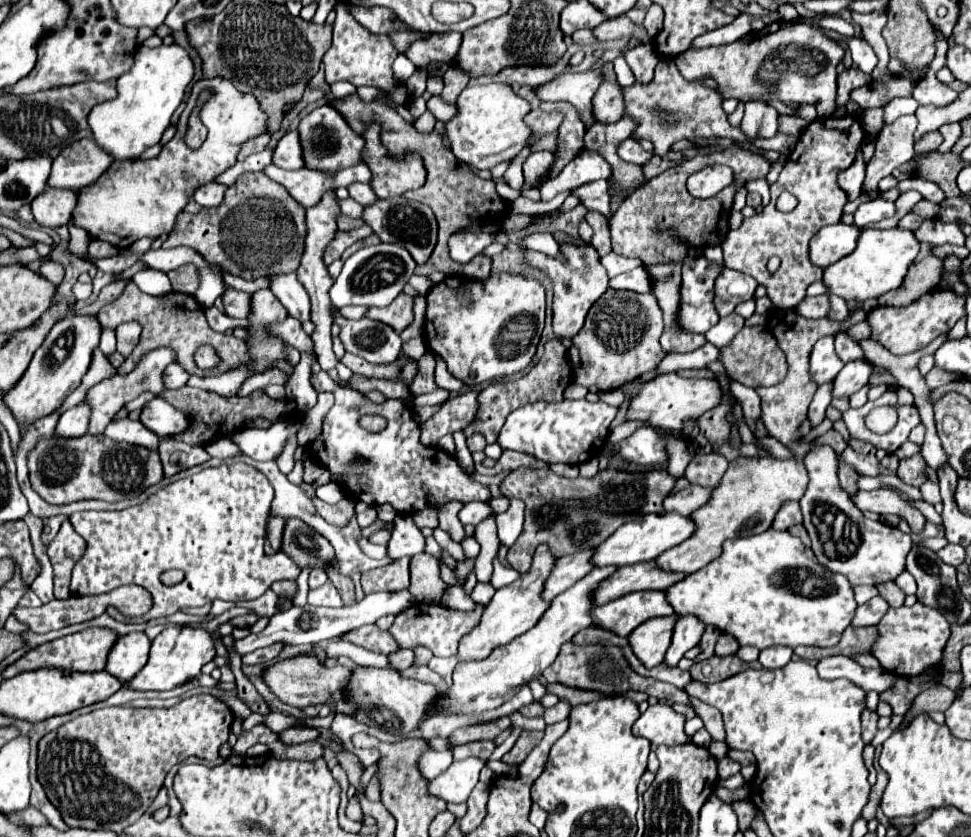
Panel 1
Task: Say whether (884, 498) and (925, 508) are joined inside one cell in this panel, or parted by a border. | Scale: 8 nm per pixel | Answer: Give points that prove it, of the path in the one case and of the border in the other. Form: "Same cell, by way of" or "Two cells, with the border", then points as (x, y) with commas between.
Two cells, with the border (889, 488), (891, 491), (896, 491), (906, 501), (909, 501), (916, 509), (919, 509), (920, 513), (927, 519), (927, 522)

